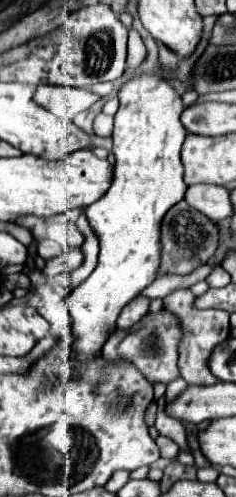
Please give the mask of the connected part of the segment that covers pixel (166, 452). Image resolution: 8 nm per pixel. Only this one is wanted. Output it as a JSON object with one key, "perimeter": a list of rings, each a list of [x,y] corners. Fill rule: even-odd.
{"perimeter":[[[161,436],[155,441],[159,447],[160,456],[162,458],[176,458],[176,454],[178,454],[178,446],[176,446],[171,439]]]}

